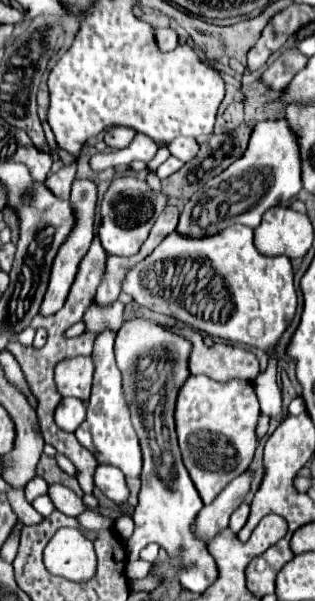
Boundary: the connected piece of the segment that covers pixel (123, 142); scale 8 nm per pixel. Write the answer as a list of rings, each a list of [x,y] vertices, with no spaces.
[[[114,126],[110,128],[106,134],[104,134],[104,142],[110,146],[110,148],[124,148],[132,142],[136,130],[134,128],[128,128],[128,126]]]

